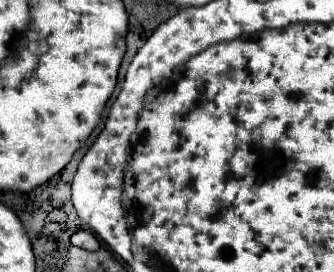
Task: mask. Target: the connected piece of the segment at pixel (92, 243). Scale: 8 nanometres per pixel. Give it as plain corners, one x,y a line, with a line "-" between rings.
78,231
76,235
72,235
72,245
86,249
86,251
96,251
100,247
98,239
90,231

